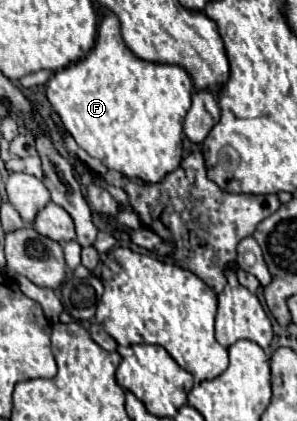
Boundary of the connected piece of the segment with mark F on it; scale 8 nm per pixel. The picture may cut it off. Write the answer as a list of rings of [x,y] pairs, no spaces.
[[[105,16],[99,26],[95,48],[78,62],[55,72],[47,84],[47,100],[59,114],[63,126],[75,142],[93,158],[99,158],[109,170],[121,172],[127,178],[159,182],[181,164],[181,134],[183,118],[191,106],[193,82],[189,74],[173,64],[151,64],[137,58],[125,44],[119,32],[119,18]]]

